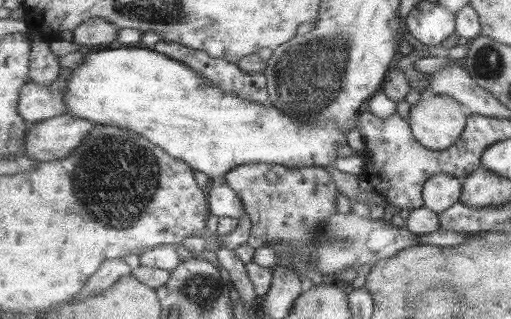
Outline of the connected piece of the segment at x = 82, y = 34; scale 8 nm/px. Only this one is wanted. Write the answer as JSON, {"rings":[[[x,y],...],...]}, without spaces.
{"rings":[[[93,17],[74,29],[72,42],[78,46],[115,46],[120,28],[103,17]]]}

